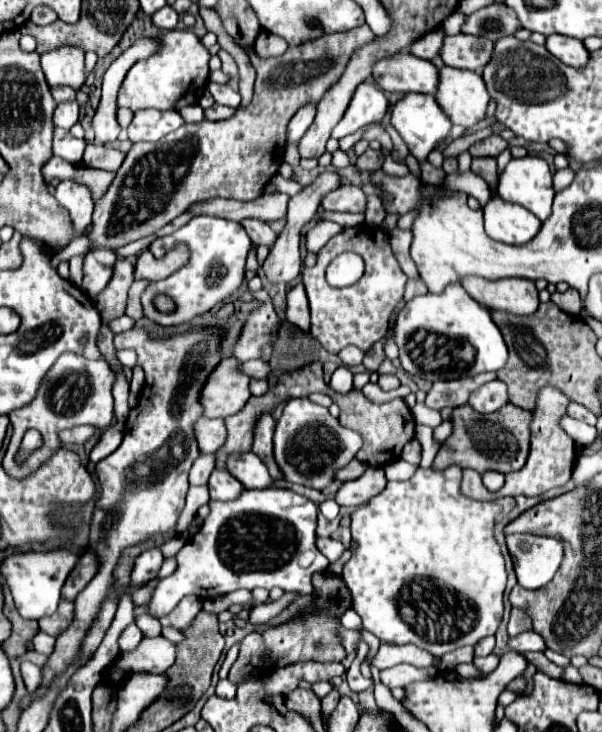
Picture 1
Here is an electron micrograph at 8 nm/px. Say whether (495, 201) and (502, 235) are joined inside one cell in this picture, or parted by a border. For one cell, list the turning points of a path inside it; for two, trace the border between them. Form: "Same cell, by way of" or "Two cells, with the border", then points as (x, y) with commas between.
Same cell, by way of (498, 231)

